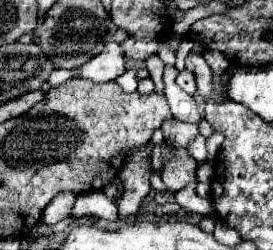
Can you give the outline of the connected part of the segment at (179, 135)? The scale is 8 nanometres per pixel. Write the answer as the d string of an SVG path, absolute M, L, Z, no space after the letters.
M170 118L162 124L162 132L166 142L170 142L176 148L186 148L188 142L198 134L198 126L190 122L182 122L178 118Z

